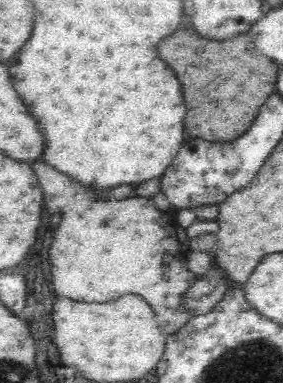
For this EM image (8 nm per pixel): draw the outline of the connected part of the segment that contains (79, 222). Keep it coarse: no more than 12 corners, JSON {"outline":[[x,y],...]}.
{"outline":[[151,198],[89,199],[49,251],[54,293],[139,293],[163,337],[196,278]]}

